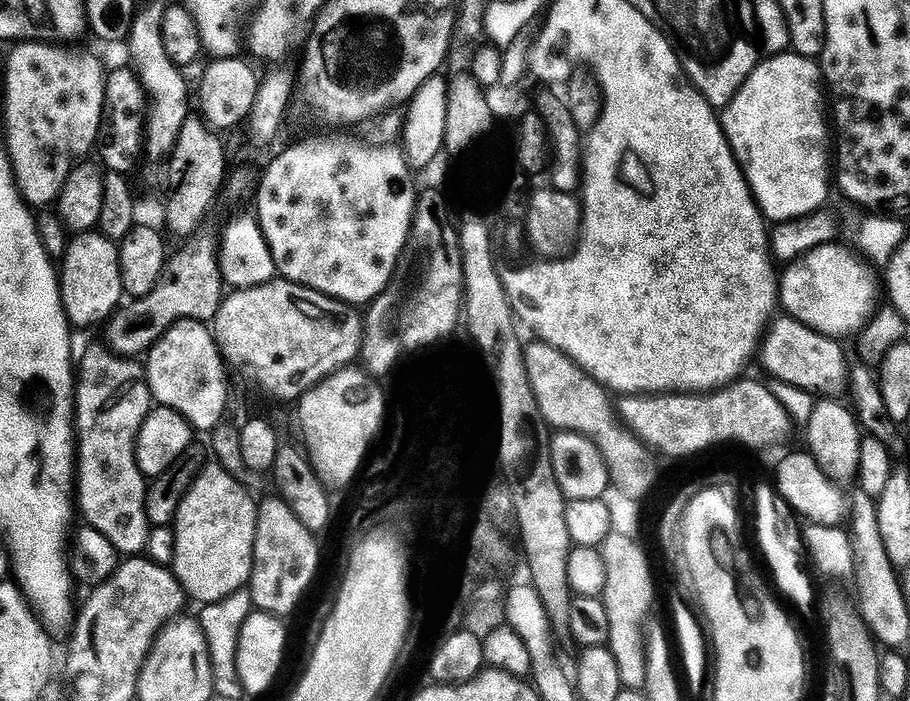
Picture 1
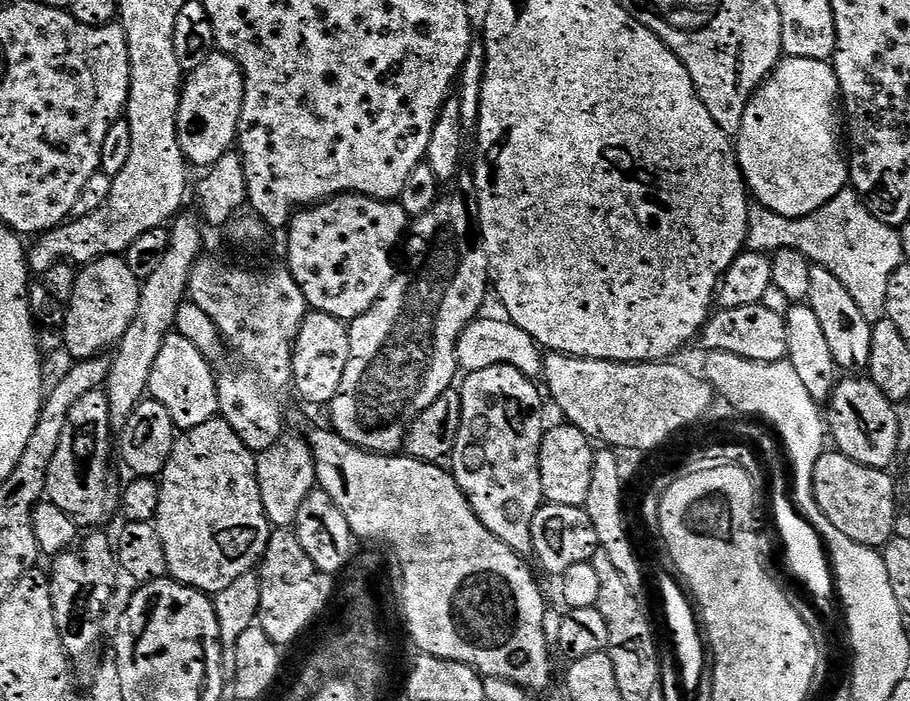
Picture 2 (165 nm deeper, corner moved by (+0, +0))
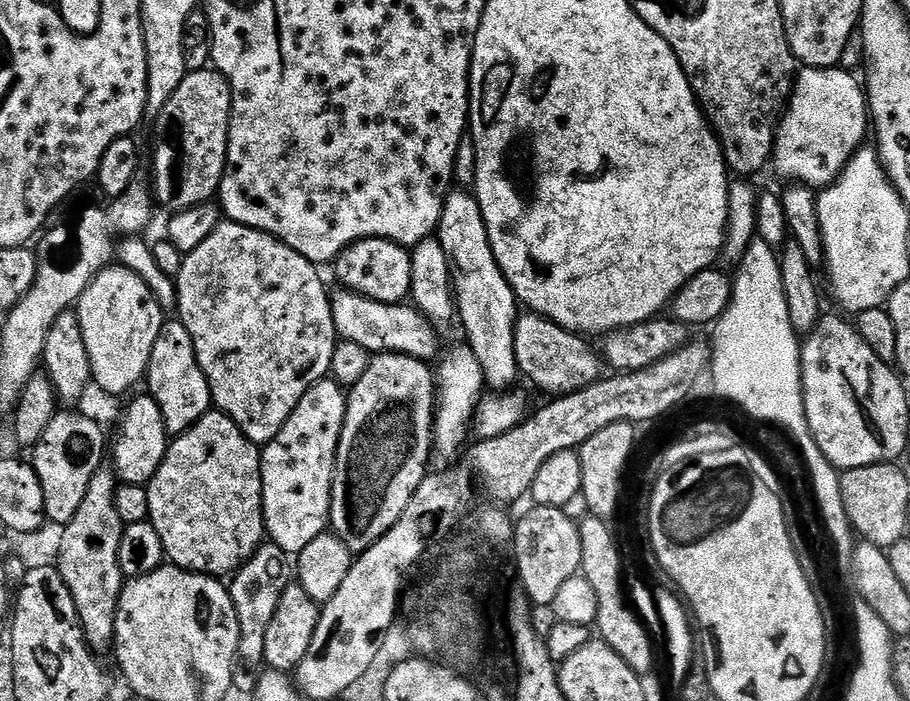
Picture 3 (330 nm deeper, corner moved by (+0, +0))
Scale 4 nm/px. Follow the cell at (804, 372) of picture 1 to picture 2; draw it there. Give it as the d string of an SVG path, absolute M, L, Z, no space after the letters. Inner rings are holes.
M761 302L754 305L742 306L736 309L723 309L717 311L704 325L703 332L698 337L698 344L704 347L705 353L710 352L733 352L743 360L754 362L766 362L767 364L779 364L788 356L787 348L787 322L779 312L768 312L767 303Z

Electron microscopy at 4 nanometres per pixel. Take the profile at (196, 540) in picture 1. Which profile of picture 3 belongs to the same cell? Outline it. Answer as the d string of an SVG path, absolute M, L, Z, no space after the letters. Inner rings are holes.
M209 410L195 426L169 443L162 466L158 466L154 478L146 485L147 519L158 530L158 538L162 538L165 557L176 567L224 578L235 573L265 543L261 455L257 444L250 442L239 426L219 410Z

